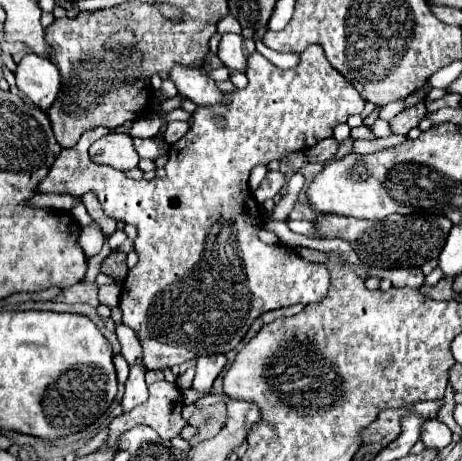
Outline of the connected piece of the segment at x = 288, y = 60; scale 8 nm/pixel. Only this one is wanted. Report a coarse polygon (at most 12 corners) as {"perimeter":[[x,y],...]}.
{"perimeter":[[257,40],[257,52],[279,68],[295,66],[299,54],[275,52]]}

